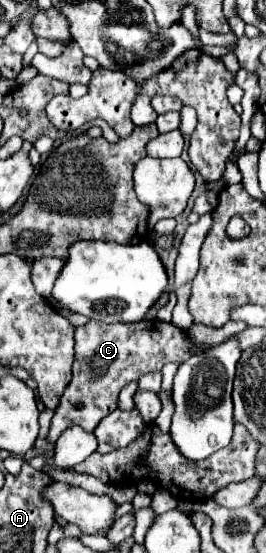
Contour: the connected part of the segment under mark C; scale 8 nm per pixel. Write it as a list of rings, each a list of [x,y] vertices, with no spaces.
[[[160,319],[110,325],[88,321],[86,325],[76,327],[74,373],[54,413],[48,439],[56,441],[70,425],[80,425],[86,431],[94,431],[96,425],[116,409],[118,393],[124,385],[138,381],[144,373],[160,371],[164,363],[184,363],[188,357],[202,351],[206,351],[206,347],[196,345],[188,331],[182,331],[176,325],[164,323]]]

